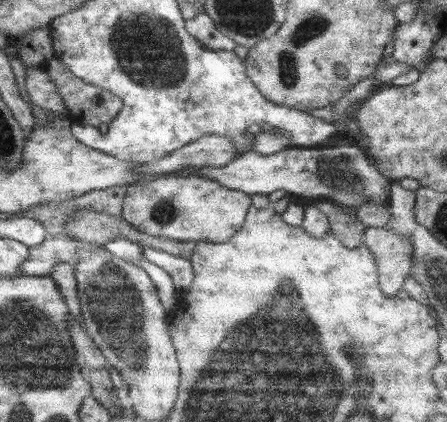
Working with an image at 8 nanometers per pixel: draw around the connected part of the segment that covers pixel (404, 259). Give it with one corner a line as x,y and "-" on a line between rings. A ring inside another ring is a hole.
380,227
366,228
362,242
374,257
379,287
388,298
392,298
410,275
412,243
405,236

